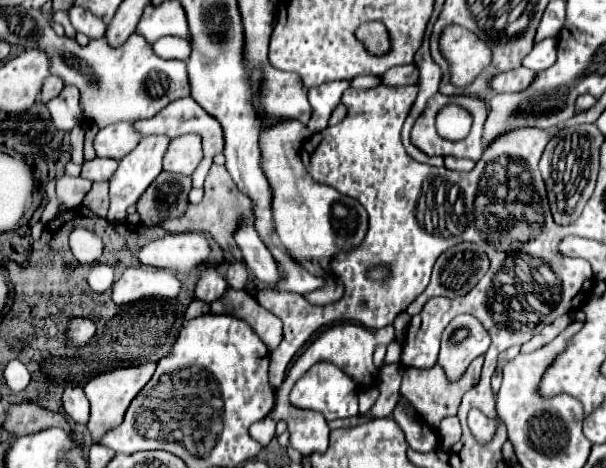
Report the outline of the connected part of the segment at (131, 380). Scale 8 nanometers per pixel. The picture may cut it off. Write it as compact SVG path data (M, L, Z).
M145 363L145 365L131 365L131 367L117 367L105 373L99 373L91 377L85 385L85 395L91 403L91 419L87 423L87 429L93 439L99 439L107 429L115 427L121 423L125 409L129 407L131 399L143 389L143 385L153 377L155 373L155 363Z

